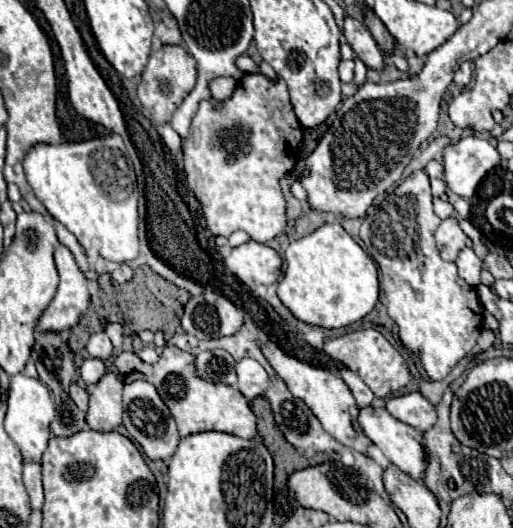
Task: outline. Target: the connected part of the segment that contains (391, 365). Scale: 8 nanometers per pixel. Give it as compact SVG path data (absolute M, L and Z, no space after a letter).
M357 330L351 334L339 336L335 340L327 340L323 350L333 360L337 360L337 362L345 364L347 368L351 368L353 372L357 372L377 398L387 398L409 382L409 370L407 370L403 356L377 330Z

